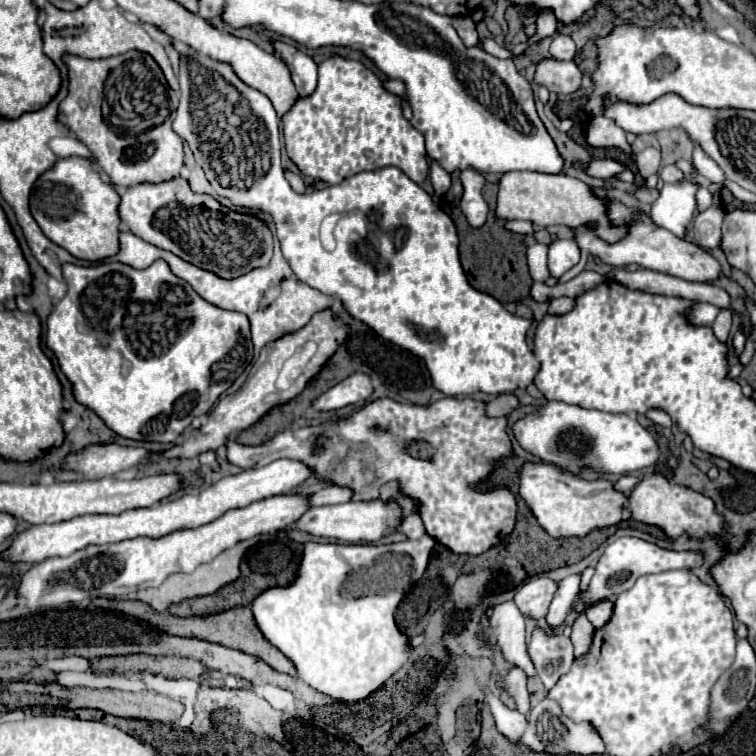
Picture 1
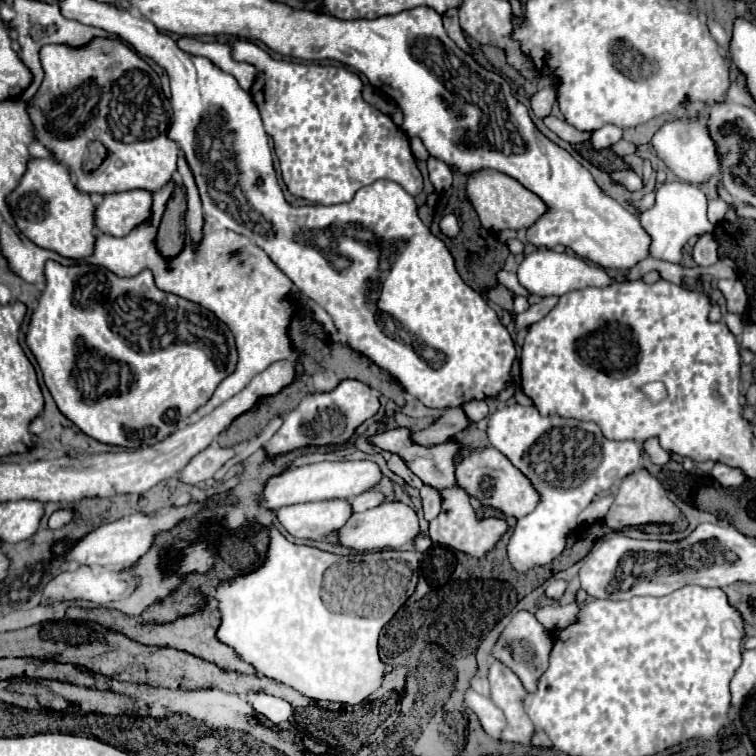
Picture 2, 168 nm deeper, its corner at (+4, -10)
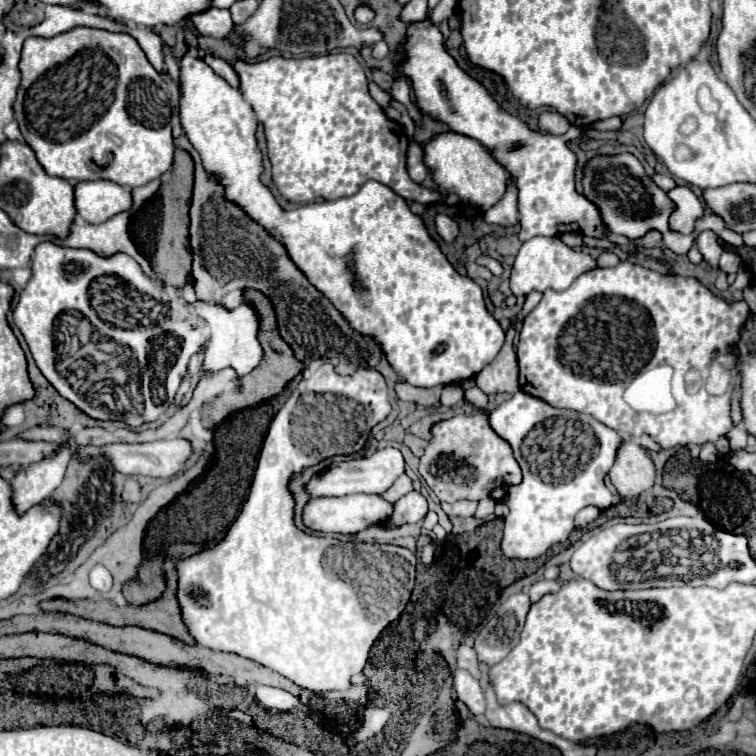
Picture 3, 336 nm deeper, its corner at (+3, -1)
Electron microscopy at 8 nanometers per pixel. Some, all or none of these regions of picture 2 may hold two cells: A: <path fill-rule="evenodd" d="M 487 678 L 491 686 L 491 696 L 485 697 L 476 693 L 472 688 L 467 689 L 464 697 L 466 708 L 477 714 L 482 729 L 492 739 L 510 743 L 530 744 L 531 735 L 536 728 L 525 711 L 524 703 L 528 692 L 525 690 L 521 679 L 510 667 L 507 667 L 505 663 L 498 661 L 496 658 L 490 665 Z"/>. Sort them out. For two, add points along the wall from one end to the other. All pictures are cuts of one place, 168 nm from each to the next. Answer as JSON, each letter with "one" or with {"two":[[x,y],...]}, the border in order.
{"A":{"two":[[490,697],[506,719],[506,727],[501,734],[501,739]]}}

